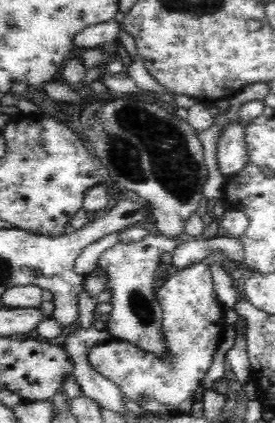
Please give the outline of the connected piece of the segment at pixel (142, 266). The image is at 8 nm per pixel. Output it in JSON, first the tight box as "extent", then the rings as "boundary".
{"extent":[97,234,179,358],"boundary":[[[148,234],[137,242],[117,243],[104,251],[98,258],[97,267],[107,271],[108,282],[106,289],[111,291],[112,311],[106,323],[107,331],[115,338],[127,340],[145,350],[156,354],[157,358],[169,356],[169,345],[165,341],[162,327],[162,308],[156,301],[157,288],[155,281],[160,280],[157,270],[161,262],[161,252],[172,252],[179,244],[179,239],[172,239],[163,235]]]}

